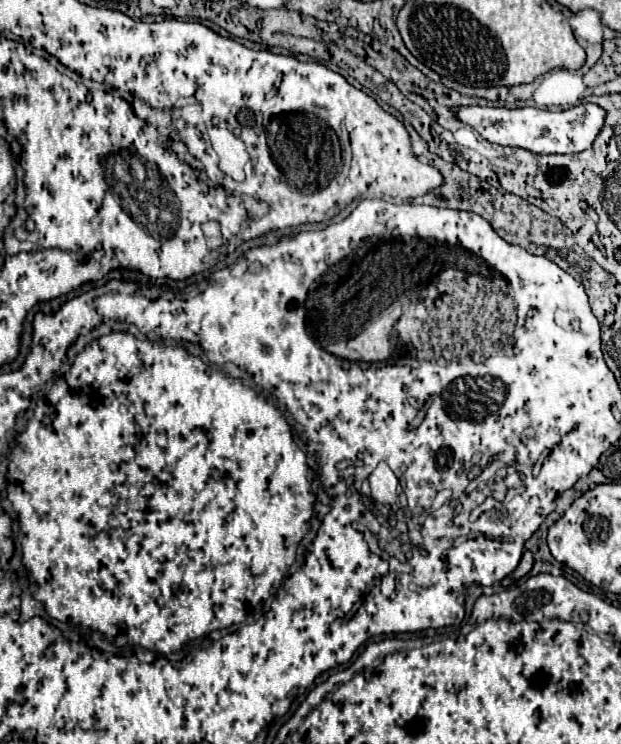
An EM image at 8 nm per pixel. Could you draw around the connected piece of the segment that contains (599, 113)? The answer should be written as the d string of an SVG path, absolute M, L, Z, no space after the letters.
M579 104L563 112L539 108L481 108L465 106L455 108L461 122L473 126L485 140L501 146L517 146L533 154L575 154L587 150L605 124L605 112L597 104Z

